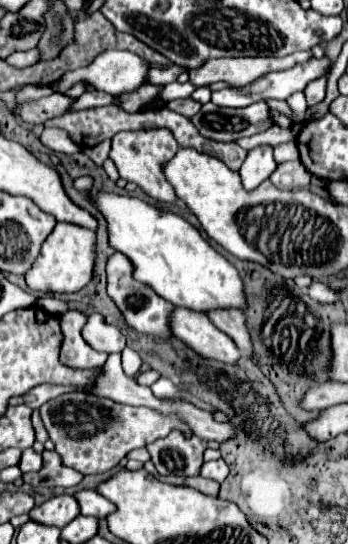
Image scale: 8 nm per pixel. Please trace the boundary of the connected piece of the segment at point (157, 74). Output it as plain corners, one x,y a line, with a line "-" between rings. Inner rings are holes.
178,65
152,67
152,71
148,73
148,83
154,83
154,85
168,85
168,83
176,81
180,73
182,73
182,69
180,69

